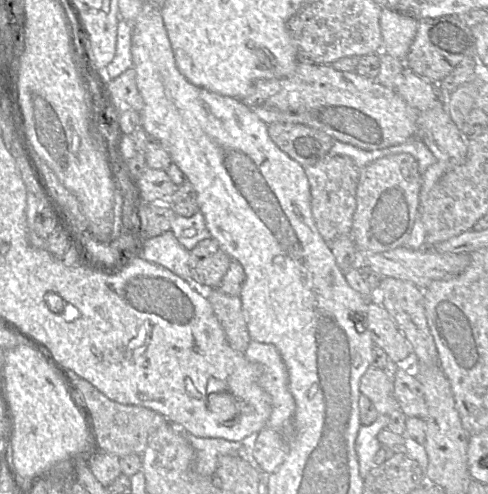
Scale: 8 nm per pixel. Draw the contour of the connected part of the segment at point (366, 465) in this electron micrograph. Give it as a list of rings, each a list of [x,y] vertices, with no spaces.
[[[380,414],[372,424],[361,425],[359,428],[355,447],[362,478],[374,467],[374,456],[382,446],[377,436],[381,430],[386,428],[388,421],[388,415]]]

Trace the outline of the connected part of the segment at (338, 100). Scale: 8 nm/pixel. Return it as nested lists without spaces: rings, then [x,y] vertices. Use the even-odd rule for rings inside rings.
[[[299,63],[290,76],[258,80],[241,101],[267,125],[275,122],[303,124],[327,134],[334,141],[364,150],[384,149],[417,137],[418,111],[410,107],[394,89],[388,89],[355,71],[335,70],[332,64]]]

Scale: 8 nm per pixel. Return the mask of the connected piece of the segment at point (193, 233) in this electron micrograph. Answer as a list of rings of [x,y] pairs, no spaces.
[[[200,211],[191,217],[176,215],[171,223],[170,231],[188,251],[191,251],[200,241],[211,238],[205,218]]]

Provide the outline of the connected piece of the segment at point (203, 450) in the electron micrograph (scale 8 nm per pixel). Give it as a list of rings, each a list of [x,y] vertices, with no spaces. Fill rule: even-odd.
[[[184,432],[185,437],[195,451],[195,471],[203,477],[211,477],[222,455],[238,454],[241,441],[229,441],[223,438],[198,437]]]

